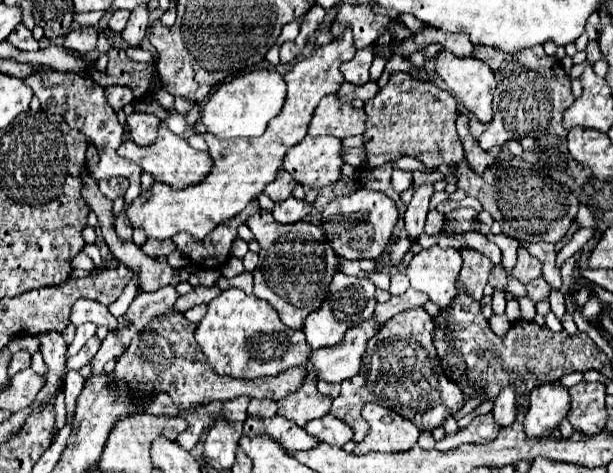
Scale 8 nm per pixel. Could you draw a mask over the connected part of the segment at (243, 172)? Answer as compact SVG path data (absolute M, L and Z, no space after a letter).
M338 37L332 39L328 45L318 47L306 59L298 61L284 75L284 81L288 85L284 111L276 119L272 119L268 131L260 139L240 137L232 141L220 141L214 135L206 133L204 139L210 147L208 153L214 161L212 175L208 175L208 179L204 179L196 187L188 187L188 189L174 189L166 183L156 181L150 191L140 193L136 203L128 207L126 213L132 227L134 229L142 227L146 231L146 237L156 237L156 239L170 239L180 231L186 231L196 239L204 239L216 225L238 215L250 203L250 199L254 199L260 191L264 191L268 183L272 183L276 171L282 167L286 151L298 145L306 137L310 119L320 99L338 93L340 85L344 83L340 65L344 61L350 61L354 53L356 53L354 43L346 43L344 37Z

